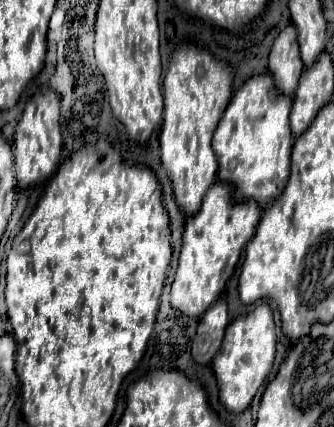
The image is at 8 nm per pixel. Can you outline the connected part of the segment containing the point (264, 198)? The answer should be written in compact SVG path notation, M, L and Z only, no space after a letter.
M271 74L249 78L233 94L213 134L213 150L219 160L219 180L235 184L237 200L251 198L265 208L283 192L289 176L289 156L295 142L289 128L291 104L293 98L275 88Z

